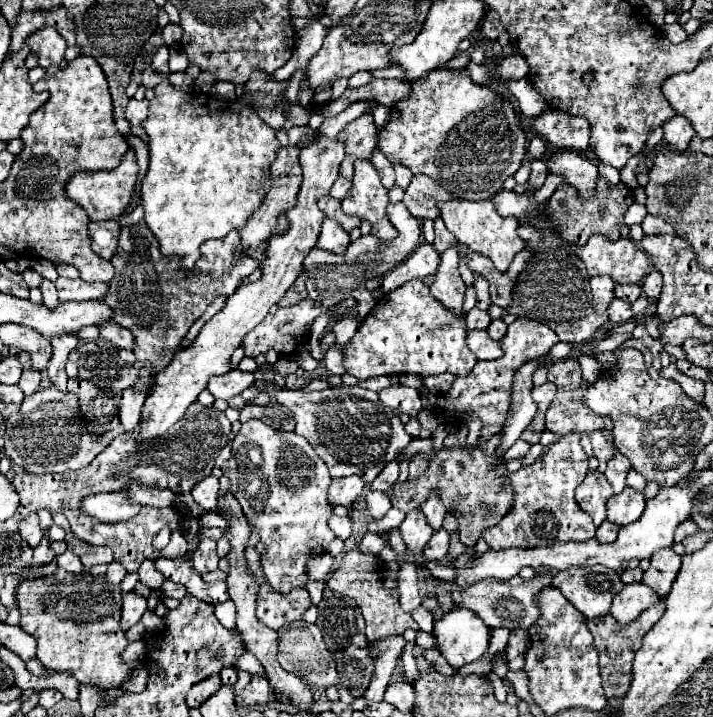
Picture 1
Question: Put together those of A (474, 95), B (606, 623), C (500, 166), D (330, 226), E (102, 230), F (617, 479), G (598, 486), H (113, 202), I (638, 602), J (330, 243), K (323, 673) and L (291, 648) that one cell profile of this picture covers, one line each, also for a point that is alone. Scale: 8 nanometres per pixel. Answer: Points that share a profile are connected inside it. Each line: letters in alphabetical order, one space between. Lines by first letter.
A C
B
D J
E
F
G
H
I
K L

